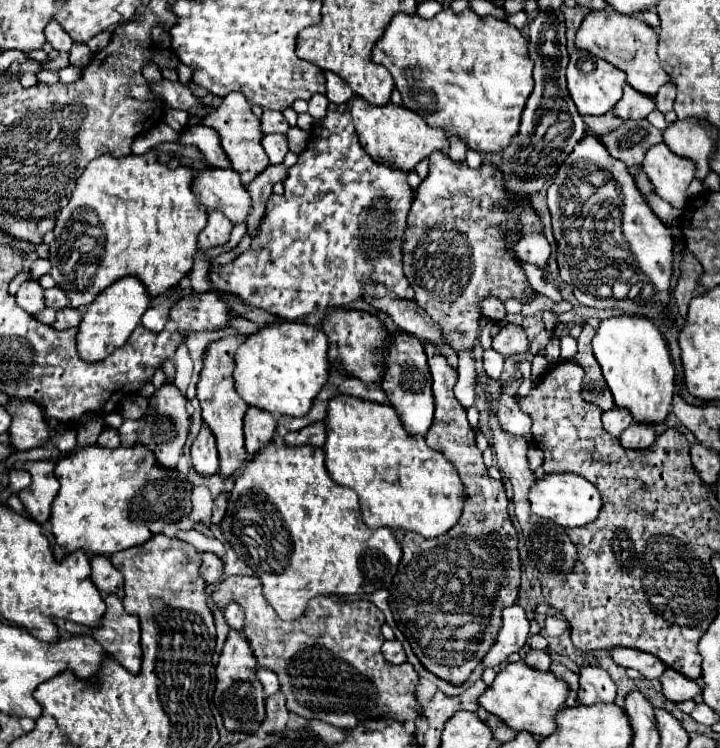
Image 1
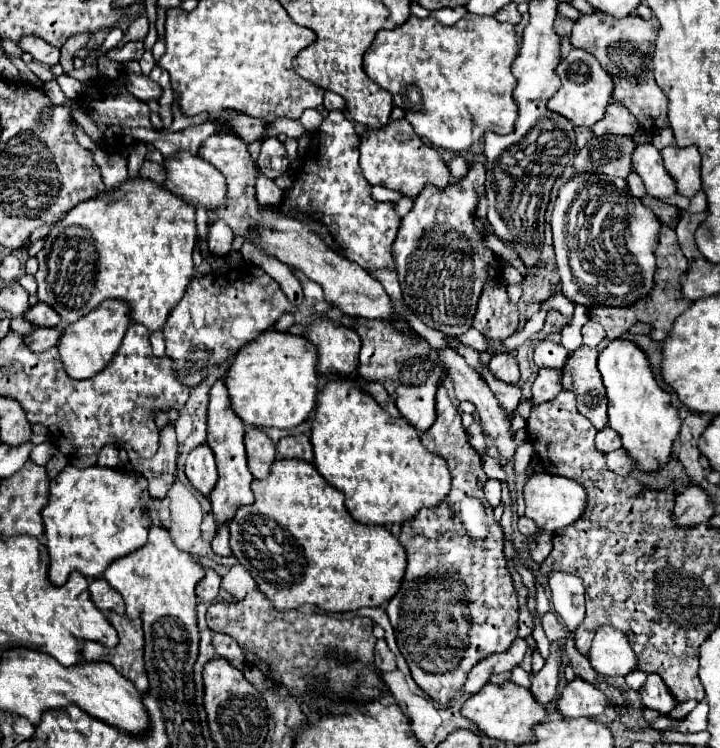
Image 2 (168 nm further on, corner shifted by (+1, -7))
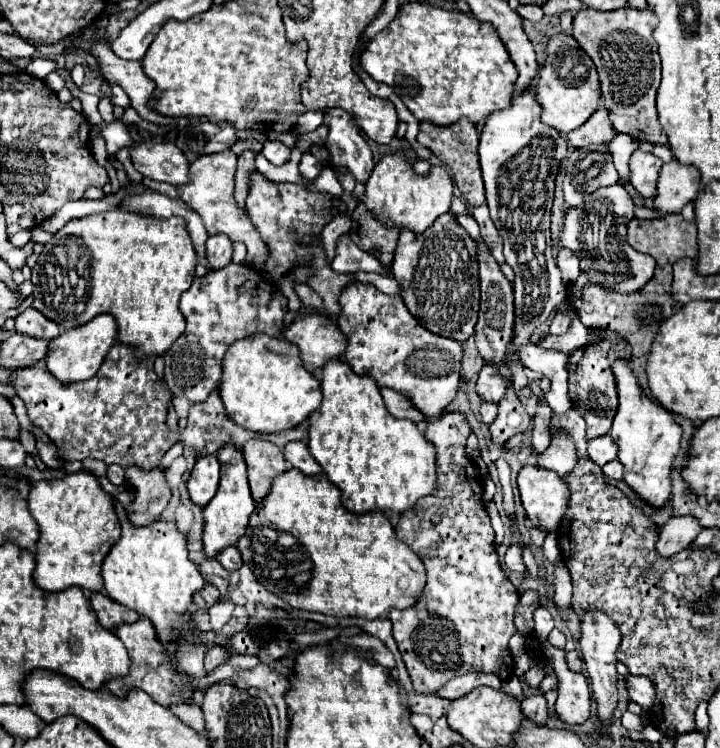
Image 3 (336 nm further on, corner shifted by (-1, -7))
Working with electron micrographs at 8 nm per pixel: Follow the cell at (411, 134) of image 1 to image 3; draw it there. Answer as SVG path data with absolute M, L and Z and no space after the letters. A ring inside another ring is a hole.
M407 152L385 154L375 164L373 174L365 184L363 204L371 208L371 212L385 224L393 224L399 228L411 228L413 232L427 230L441 214L449 212L453 200L453 178L445 166L431 166L427 176L421 176L413 170L413 164L407 158Z

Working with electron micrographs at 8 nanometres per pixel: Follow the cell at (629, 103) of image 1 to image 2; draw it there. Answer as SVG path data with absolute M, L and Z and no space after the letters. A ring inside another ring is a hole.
M609 104L605 110L605 116L591 128L593 136L603 136L603 134L615 134L615 136L633 136L637 128L635 116L629 116L625 106L621 104Z

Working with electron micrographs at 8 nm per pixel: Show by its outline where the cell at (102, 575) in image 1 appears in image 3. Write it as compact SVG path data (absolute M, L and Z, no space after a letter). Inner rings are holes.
M93 592L91 596L91 606L99 618L99 622L107 628L107 630L115 630L119 624L125 622L135 622L139 618L137 612L123 608L121 604L113 602L109 596L105 596L103 592Z

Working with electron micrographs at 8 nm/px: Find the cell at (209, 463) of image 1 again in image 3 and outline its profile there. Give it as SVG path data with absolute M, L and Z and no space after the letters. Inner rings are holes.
M201 456L187 480L189 496L195 504L205 506L215 496L219 486L219 460L217 456Z

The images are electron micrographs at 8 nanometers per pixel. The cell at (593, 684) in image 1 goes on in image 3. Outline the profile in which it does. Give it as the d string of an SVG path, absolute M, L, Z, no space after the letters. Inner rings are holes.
M547 640L541 646L543 654L551 660L559 680L559 698L555 702L557 716L569 726L583 724L591 716L591 702L593 702L587 678L567 668L563 648L555 648Z

